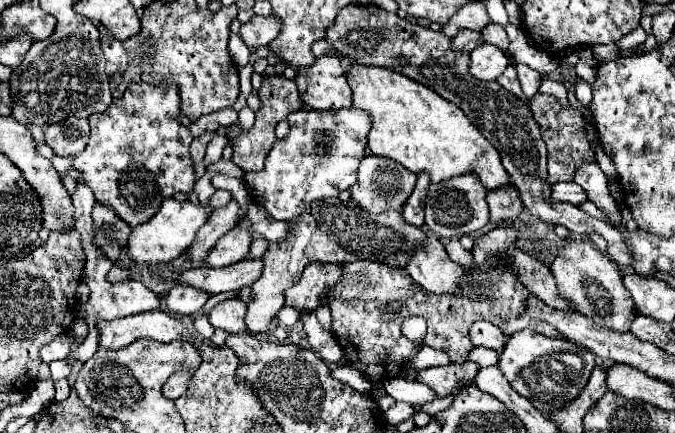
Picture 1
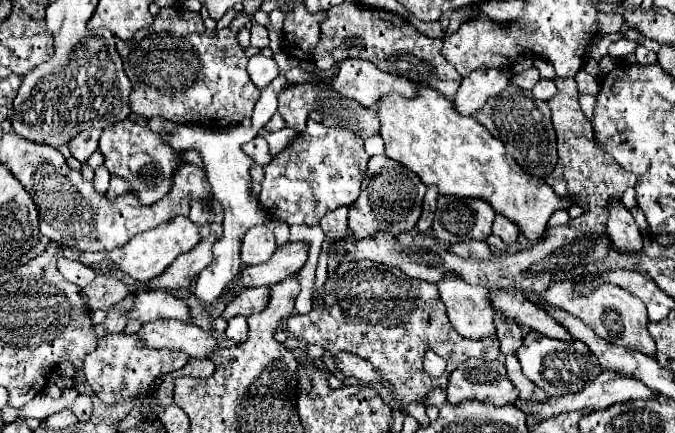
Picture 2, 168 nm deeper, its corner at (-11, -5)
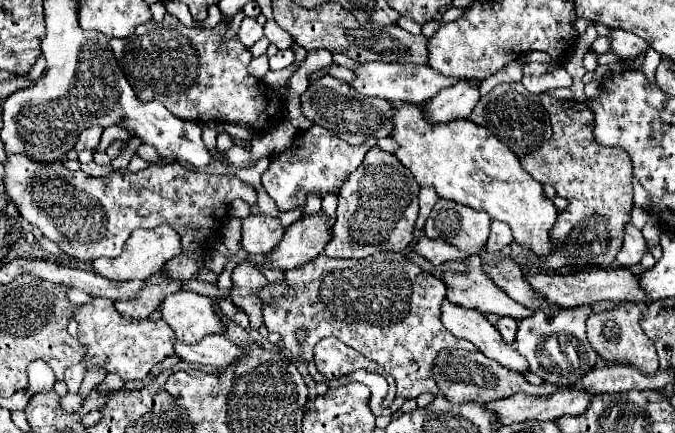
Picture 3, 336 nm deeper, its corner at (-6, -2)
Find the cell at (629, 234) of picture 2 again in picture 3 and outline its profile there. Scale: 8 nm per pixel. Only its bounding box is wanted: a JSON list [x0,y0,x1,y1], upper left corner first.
[617,224,647,268]

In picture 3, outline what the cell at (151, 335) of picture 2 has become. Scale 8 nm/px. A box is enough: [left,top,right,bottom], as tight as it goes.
[175,334,243,368]

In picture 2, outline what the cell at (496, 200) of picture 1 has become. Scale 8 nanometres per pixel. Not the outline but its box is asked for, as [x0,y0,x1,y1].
[492,215,520,243]

